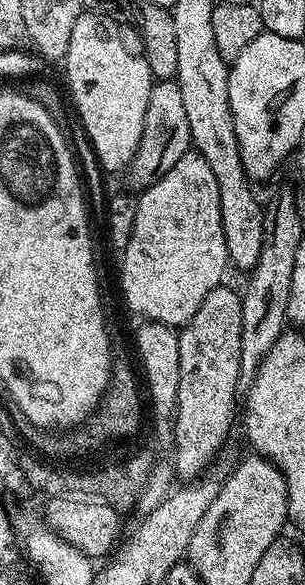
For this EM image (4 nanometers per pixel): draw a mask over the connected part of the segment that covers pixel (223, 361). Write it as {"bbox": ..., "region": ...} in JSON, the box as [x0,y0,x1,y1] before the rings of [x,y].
{"bbox":[171,285,243,481],"region":[[[228,285],[211,289],[203,297],[203,305],[195,309],[195,317],[185,322],[179,331],[179,397],[177,414],[173,417],[173,438],[171,445],[177,449],[175,471],[182,480],[193,481],[221,451],[221,446],[233,431],[233,418],[237,415],[237,391],[241,381],[241,342],[243,341],[243,309],[241,295]]]}

